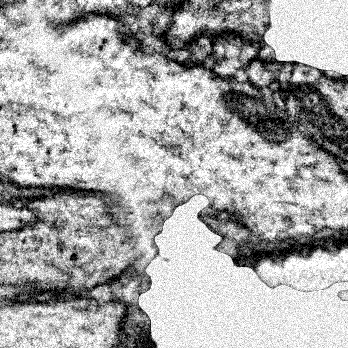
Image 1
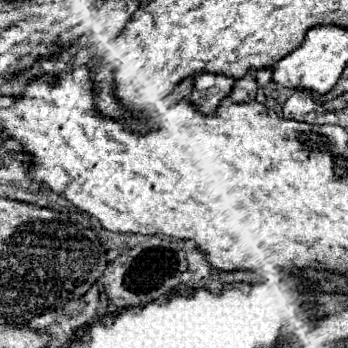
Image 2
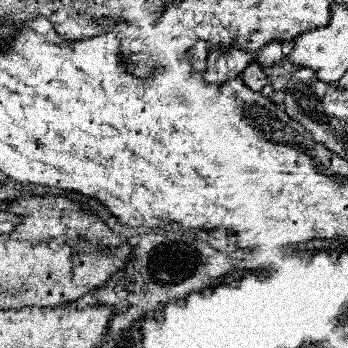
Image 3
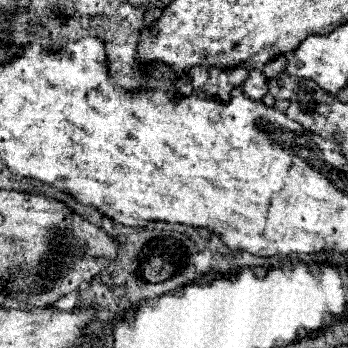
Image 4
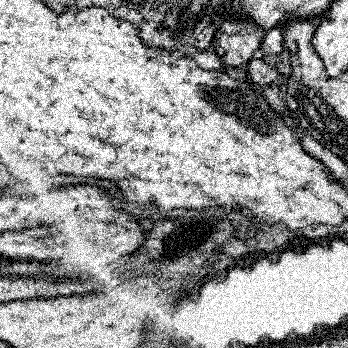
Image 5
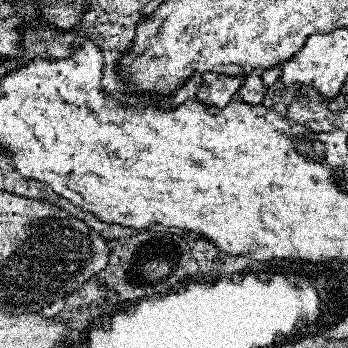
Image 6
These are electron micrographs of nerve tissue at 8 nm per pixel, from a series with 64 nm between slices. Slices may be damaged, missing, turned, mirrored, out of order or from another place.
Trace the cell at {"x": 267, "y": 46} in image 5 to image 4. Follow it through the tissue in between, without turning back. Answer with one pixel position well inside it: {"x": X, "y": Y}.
{"x": 272, "y": 69}

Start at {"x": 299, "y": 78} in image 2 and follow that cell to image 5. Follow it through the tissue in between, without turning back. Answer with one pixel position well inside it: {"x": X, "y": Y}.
{"x": 343, "y": 35}

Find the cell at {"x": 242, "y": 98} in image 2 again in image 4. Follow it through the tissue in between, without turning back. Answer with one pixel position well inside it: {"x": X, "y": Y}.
{"x": 257, "y": 86}

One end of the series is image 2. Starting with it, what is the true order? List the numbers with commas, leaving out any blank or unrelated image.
2, 6, 4, 3, 1, 5

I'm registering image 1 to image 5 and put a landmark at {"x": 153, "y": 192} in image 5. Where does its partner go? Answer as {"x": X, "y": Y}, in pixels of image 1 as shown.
{"x": 154, "y": 194}

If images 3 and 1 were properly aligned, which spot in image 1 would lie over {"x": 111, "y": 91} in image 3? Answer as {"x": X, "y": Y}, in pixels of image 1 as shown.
{"x": 102, "y": 81}

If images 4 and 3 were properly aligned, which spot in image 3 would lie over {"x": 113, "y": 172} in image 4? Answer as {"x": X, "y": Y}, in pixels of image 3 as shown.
{"x": 117, "y": 178}

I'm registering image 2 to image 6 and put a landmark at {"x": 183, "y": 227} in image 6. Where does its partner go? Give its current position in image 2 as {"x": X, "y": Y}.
{"x": 187, "y": 233}

